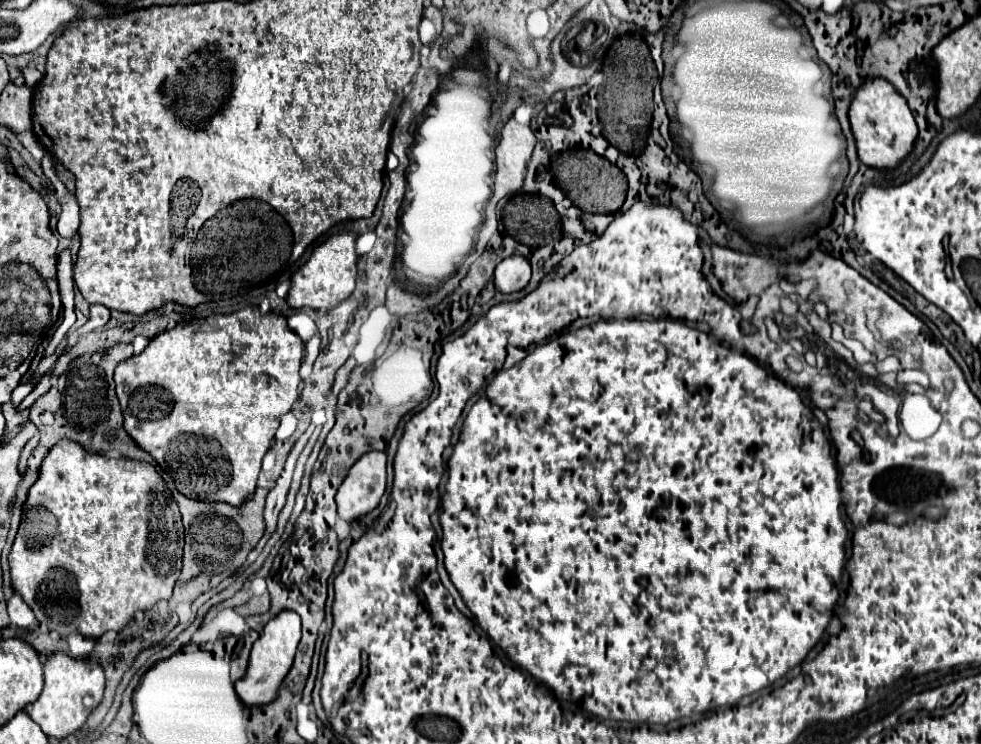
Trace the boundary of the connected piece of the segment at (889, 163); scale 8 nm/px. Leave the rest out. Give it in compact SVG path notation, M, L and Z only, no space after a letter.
M869 78L857 88L849 108L849 122L857 154L871 168L895 168L911 152L917 138L917 124L907 100L885 78Z

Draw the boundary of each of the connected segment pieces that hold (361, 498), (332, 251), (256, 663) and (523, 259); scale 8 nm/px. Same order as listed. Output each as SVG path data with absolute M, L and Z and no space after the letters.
M371 450L349 468L335 496L337 512L345 522L371 512L379 504L385 492L385 462L385 452Z
M341 232L327 238L321 246L315 248L311 258L291 276L291 290L287 302L293 308L313 308L313 310L331 310L341 300L345 300L355 290L355 276L357 276L357 252L355 252L357 234L355 232Z
M291 610L279 612L275 618L271 618L265 624L261 636L253 644L247 674L239 682L235 682L235 690L247 706L263 706L277 698L277 690L293 664L293 656L299 640L301 640L301 618Z
M511 254L503 258L495 268L495 286L499 292L511 294L527 286L531 278L531 264L527 256Z

